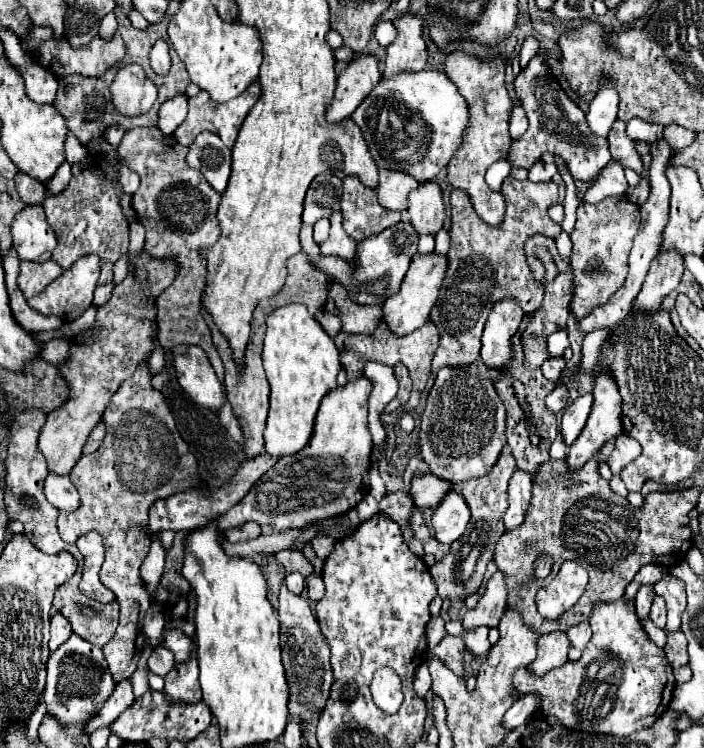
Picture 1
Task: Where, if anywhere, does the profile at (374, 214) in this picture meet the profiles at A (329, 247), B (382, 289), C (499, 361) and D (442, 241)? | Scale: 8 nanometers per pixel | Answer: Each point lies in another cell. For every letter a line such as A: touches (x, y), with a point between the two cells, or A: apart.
A: touches (344, 228)
B: touches (381, 231)
C: apart
D: apart

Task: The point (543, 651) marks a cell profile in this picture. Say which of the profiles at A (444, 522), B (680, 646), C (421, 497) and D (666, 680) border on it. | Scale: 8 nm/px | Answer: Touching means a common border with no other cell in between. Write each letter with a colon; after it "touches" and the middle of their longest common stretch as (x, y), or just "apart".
A: apart
B: apart
C: apart
D: touches (547, 671)

